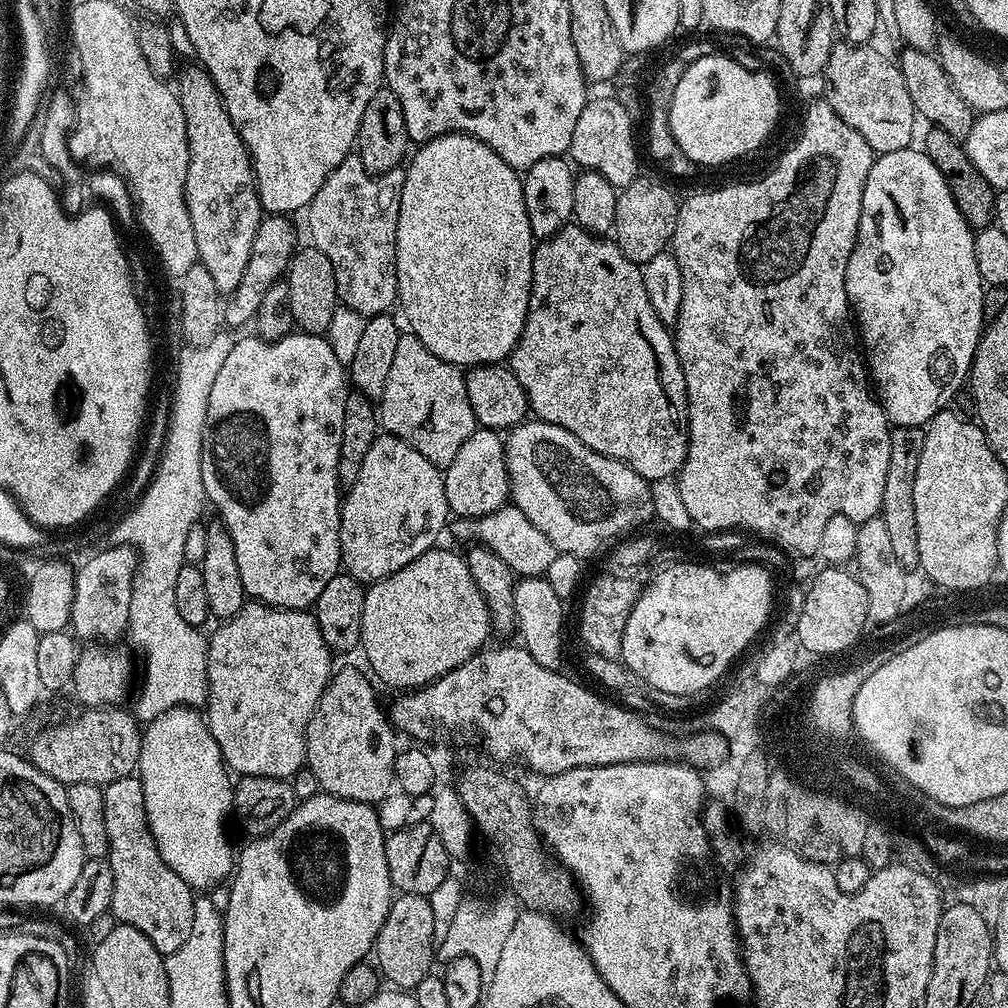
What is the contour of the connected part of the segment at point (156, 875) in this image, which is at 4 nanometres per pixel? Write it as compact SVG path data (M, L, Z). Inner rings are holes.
M139 775L123 776L103 785L106 806L107 860L114 870L110 909L117 921L142 930L161 956L174 954L186 942L194 923L194 889L162 860L150 832Z

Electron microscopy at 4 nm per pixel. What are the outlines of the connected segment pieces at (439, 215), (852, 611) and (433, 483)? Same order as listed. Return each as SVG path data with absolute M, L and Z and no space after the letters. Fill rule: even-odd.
M451 132L445 136L439 136L433 140L428 140L425 144L419 145L411 153L410 159L404 168L404 185L402 186L402 194L400 195L400 209L398 210L398 230L396 231L396 295L398 297L399 307L404 307L404 316L408 319L411 335L416 336L422 342L422 346L426 346L426 350L430 350L430 354L438 354L438 358L442 358L446 362L459 366L461 369L467 370L475 368L478 364L498 364L507 361L512 355L514 346L518 342L518 338L524 329L526 322L526 314L530 306L530 286L532 285L532 250L534 247L534 237L530 230L530 218L526 214L526 202L524 201L524 181L521 173L509 166L506 162L502 162L502 158L498 158L498 154L494 154L494 150L490 150L490 146L486 146L486 142L482 142L473 136L467 136L465 132Z
M825 566L814 587L806 593L802 616L798 618L796 635L805 653L832 656L843 653L843 647L860 631L864 619L865 599L863 588L856 584L858 576L844 566Z
M377 435L370 450L366 450L366 458L362 458L362 470L358 470L358 478L347 489L340 505L340 558L343 571L365 586L374 584L402 570L402 566L414 562L422 553L429 552L439 541L436 539L439 538L444 523L446 528L449 520L441 469L426 462L418 450L397 436Z

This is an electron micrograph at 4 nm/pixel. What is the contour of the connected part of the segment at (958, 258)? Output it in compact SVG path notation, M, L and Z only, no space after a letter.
M916 146L902 150L879 153L870 166L870 174L866 178L866 186L862 190L862 210L860 211L860 229L856 235L856 245L850 254L850 262L846 266L846 294L855 323L858 325L858 336L870 365L870 376L874 381L874 392L884 407L889 421L895 427L927 425L939 412L945 411L948 404L956 396L956 391L965 387L968 373L972 370L972 360L976 356L981 333L986 327L984 318L984 279L978 274L978 262L974 258L974 232L962 218L938 166L930 162L930 158Z

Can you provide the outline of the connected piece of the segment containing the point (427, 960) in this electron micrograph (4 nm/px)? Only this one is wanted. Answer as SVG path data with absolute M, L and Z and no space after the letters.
M409 892L397 895L393 899L390 910L386 914L386 922L382 922L382 930L376 935L374 945L375 967L381 977L388 980L393 989L396 990L415 990L418 982L426 978L433 971L432 968L432 947L436 944L436 912L432 909L433 901L426 896L410 894Z

